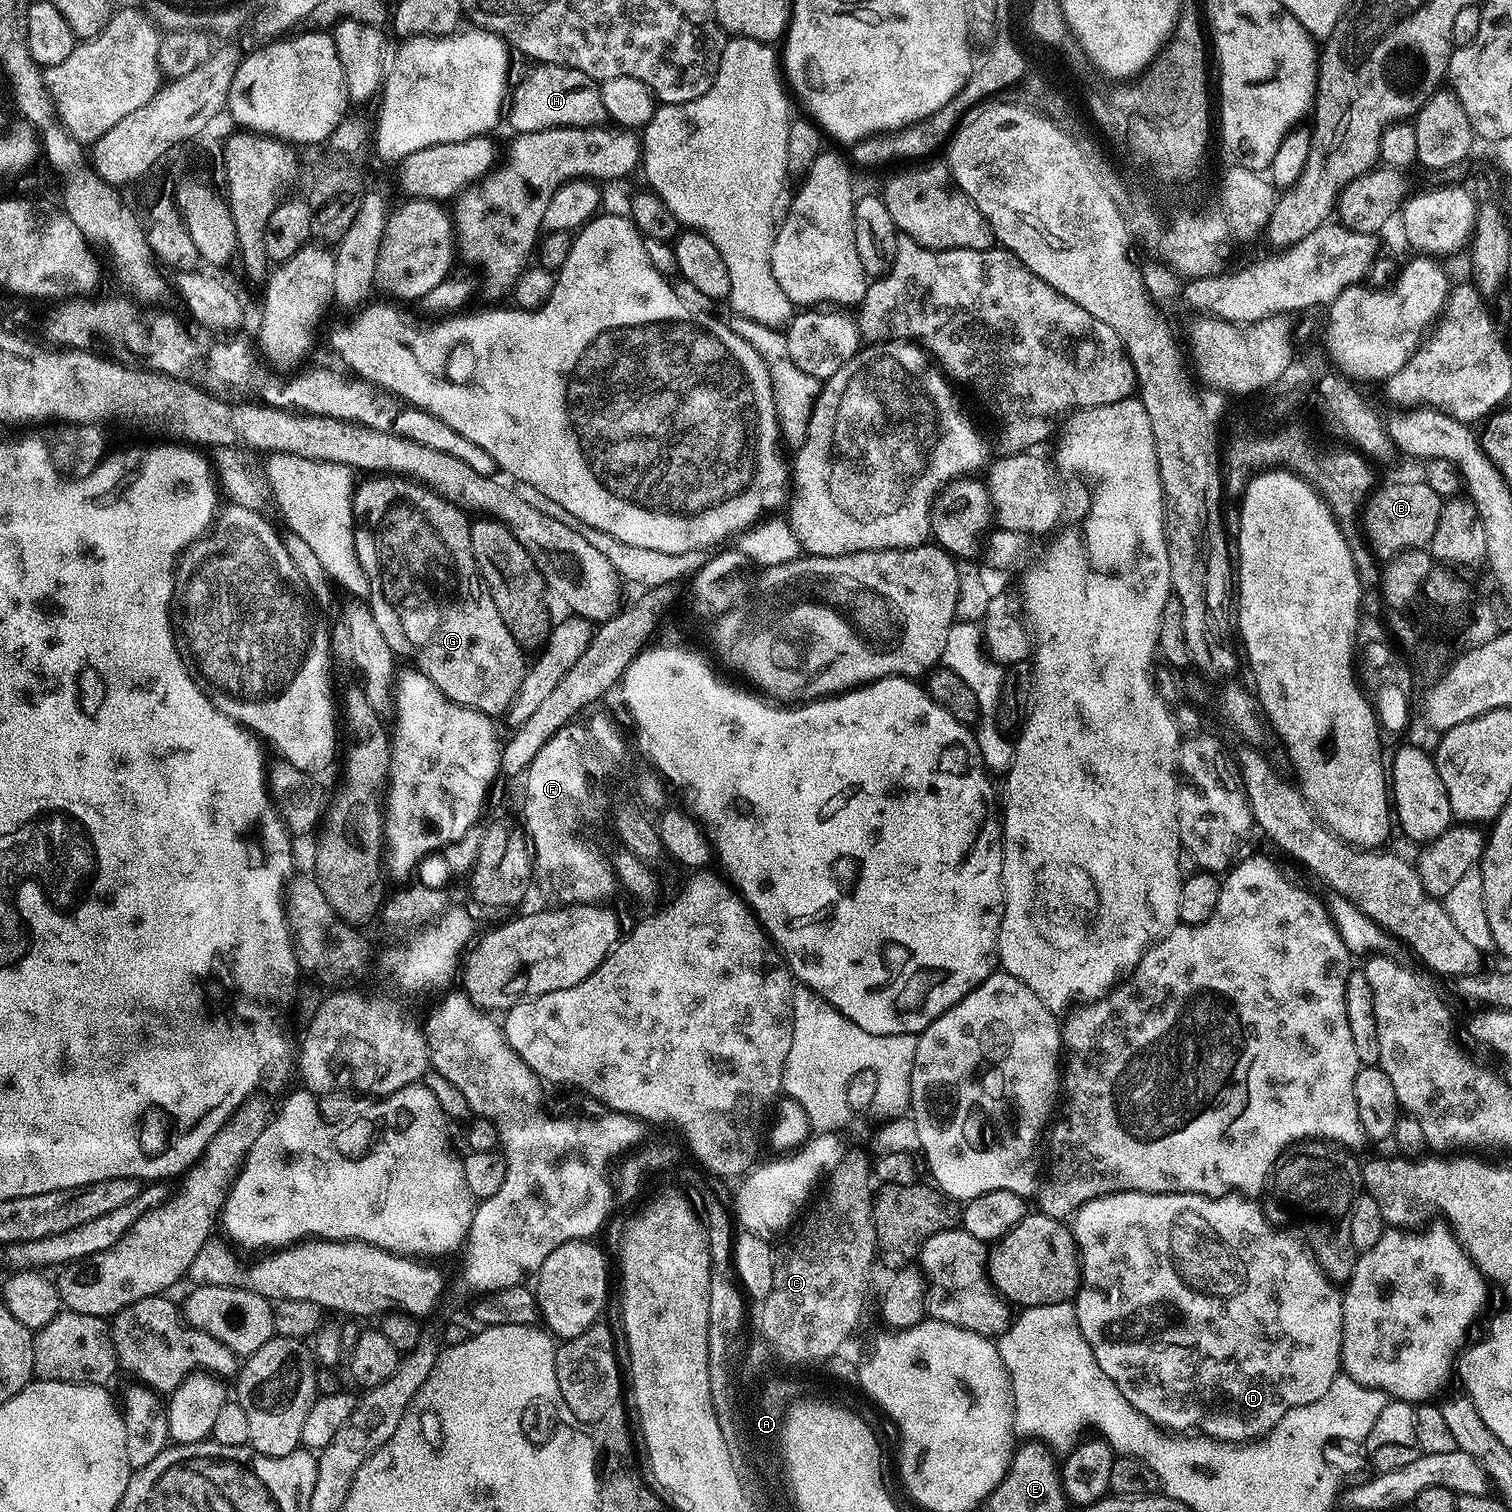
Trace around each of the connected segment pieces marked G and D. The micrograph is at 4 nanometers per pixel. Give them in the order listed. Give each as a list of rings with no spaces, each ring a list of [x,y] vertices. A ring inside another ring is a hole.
[[[372,474],[364,481],[355,485],[352,494],[352,523],[354,525],[354,546],[358,554],[358,562],[370,582],[370,594],[366,597],[366,607],[371,612],[374,622],[377,623],[378,630],[382,632],[383,638],[393,649],[399,649],[400,632],[408,642],[407,647],[416,652],[415,656],[420,656],[420,664],[436,676],[434,686],[442,690],[446,698],[450,698],[455,704],[461,704],[463,708],[473,708],[479,712],[484,712],[487,716],[500,718],[505,715],[511,706],[513,698],[518,694],[519,687],[523,684],[526,673],[524,666],[525,649],[516,641],[514,634],[509,630],[502,614],[498,612],[498,606],[494,604],[494,598],[484,587],[484,582],[480,578],[480,571],[476,569],[474,554],[470,550],[470,520],[465,509],[456,507],[449,500],[444,500],[436,492],[432,491],[428,485],[417,482],[412,478],[405,478],[400,474]]]
[[[1112,1192],[1109,1196],[1099,1196],[1090,1202],[1086,1202],[1071,1217],[1072,1237],[1076,1240],[1076,1250],[1080,1253],[1081,1259],[1080,1288],[1076,1291],[1074,1297],[1078,1326],[1086,1338],[1090,1350],[1094,1350],[1094,1358],[1098,1358],[1098,1366],[1102,1366],[1102,1370],[1112,1379],[1114,1386],[1118,1386],[1118,1390],[1122,1390],[1126,1402],[1130,1402],[1130,1406],[1134,1406],[1134,1410],[1138,1410],[1143,1416],[1150,1418],[1150,1422],[1155,1424],[1156,1427],[1167,1430],[1169,1433],[1199,1434],[1209,1441],[1223,1441],[1225,1444],[1237,1446],[1259,1441],[1272,1432],[1274,1426],[1278,1426],[1278,1422],[1282,1422],[1282,1418],[1290,1410],[1294,1410],[1298,1406],[1306,1406],[1310,1402],[1318,1402],[1322,1398],[1322,1394],[1326,1394],[1326,1390],[1330,1390],[1334,1378],[1341,1375],[1340,1355],[1342,1354],[1342,1336],[1344,1334],[1344,1298],[1341,1289],[1325,1276],[1324,1271],[1319,1266],[1317,1257],[1312,1257],[1308,1253],[1307,1246],[1309,1247],[1309,1245],[1303,1239],[1300,1241],[1298,1237],[1291,1236],[1288,1232],[1275,1232],[1272,1229],[1271,1222],[1268,1221],[1267,1214],[1256,1203],[1255,1199],[1243,1194],[1199,1196],[1193,1192]]]

